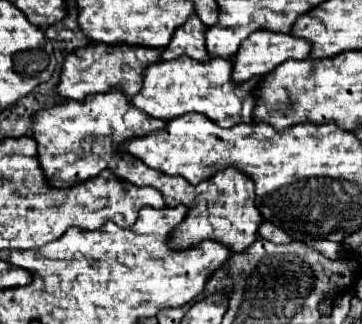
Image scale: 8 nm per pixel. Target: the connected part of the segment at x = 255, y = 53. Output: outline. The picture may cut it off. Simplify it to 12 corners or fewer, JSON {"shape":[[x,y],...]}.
{"shape":[[256,31],[232,63],[234,83],[306,59],[310,43]]}

